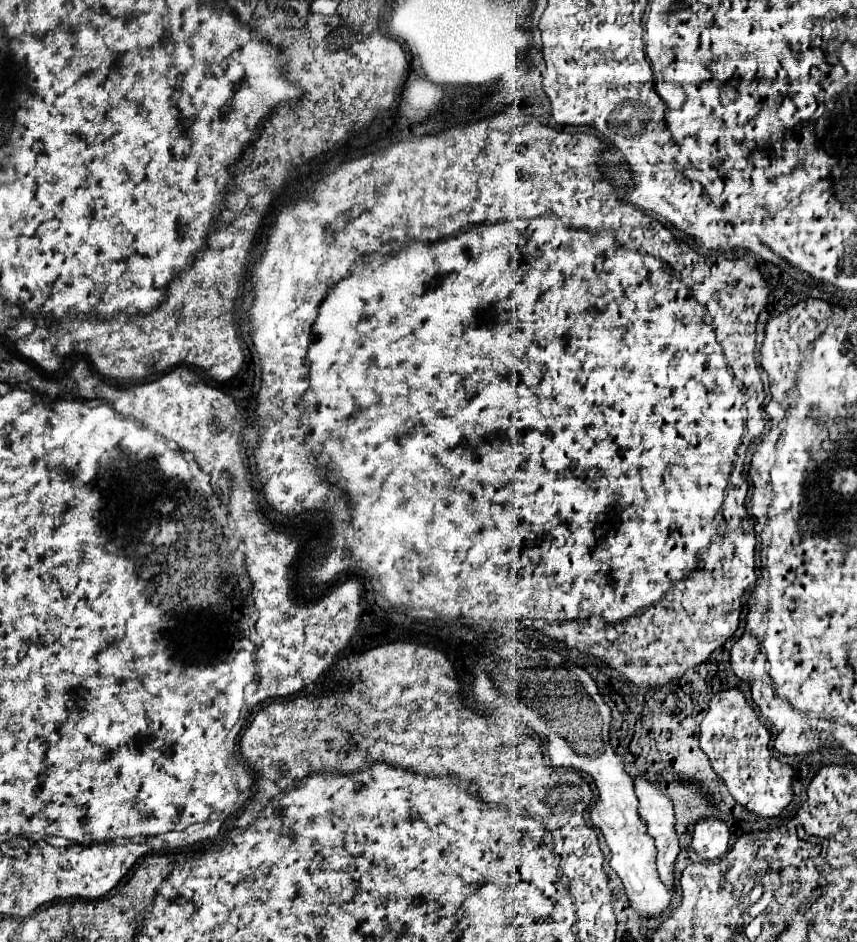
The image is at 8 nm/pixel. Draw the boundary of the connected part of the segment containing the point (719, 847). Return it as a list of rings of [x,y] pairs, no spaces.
[[[702,819],[696,823],[692,833],[692,849],[704,861],[720,859],[730,841],[730,831],[720,819]]]

